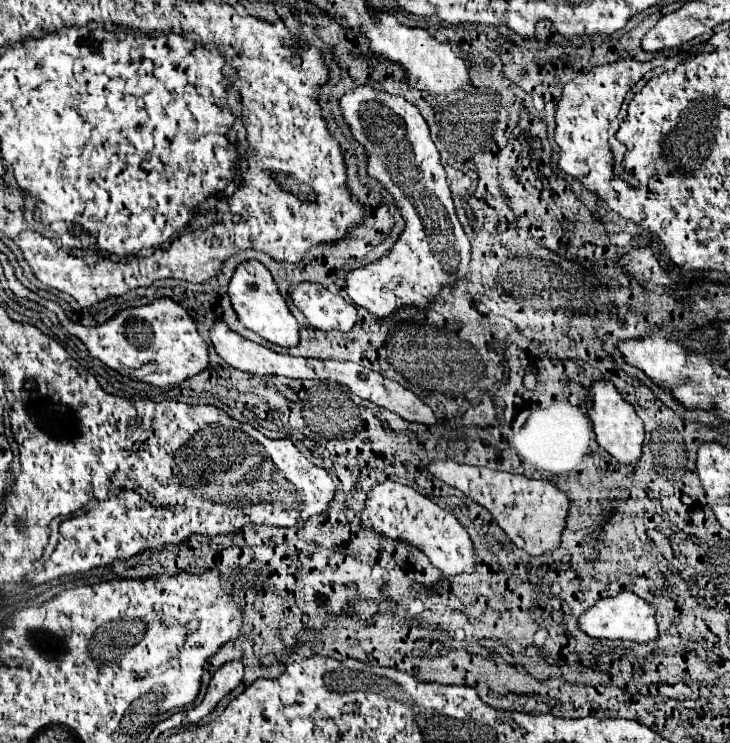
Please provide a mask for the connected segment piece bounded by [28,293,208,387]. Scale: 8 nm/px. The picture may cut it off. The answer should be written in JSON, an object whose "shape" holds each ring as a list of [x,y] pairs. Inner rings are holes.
{"shape":[[[30,293],[28,299],[56,313],[60,325],[66,327],[68,333],[76,335],[86,345],[92,357],[100,359],[102,363],[122,373],[124,377],[144,381],[156,387],[166,387],[166,385],[178,385],[202,373],[208,367],[206,341],[198,335],[194,319],[172,299],[164,297],[142,307],[124,309],[100,327],[82,327],[78,323],[72,323],[56,301],[40,299],[36,293]]]}

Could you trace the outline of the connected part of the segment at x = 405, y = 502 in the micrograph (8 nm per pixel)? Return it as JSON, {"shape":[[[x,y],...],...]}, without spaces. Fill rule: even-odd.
{"shape":[[[384,481],[374,485],[366,497],[366,507],[362,511],[360,525],[374,529],[384,539],[414,545],[430,559],[434,567],[442,571],[443,579],[450,575],[476,571],[476,551],[466,527],[450,511],[438,507],[428,497],[402,483]]]}

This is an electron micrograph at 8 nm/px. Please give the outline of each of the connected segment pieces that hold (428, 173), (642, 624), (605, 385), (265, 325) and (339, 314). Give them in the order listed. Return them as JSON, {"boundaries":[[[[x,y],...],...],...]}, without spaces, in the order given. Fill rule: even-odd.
{"boundaries":[[[[364,85],[344,93],[340,105],[344,119],[352,129],[354,139],[358,139],[368,151],[368,175],[378,179],[380,185],[384,185],[384,189],[394,197],[396,205],[402,209],[402,215],[406,219],[406,229],[402,237],[394,243],[392,251],[376,263],[354,269],[346,279],[348,283],[346,291],[354,301],[354,305],[368,309],[376,319],[392,317],[398,309],[406,307],[424,311],[434,301],[442,299],[440,297],[442,289],[454,287],[454,283],[468,273],[468,263],[470,263],[470,241],[454,213],[452,193],[446,183],[446,171],[440,163],[438,149],[430,139],[428,125],[422,119],[420,111],[398,95],[388,95],[372,89],[370,85]]],[[[622,591],[616,597],[600,599],[580,615],[580,629],[598,639],[626,639],[634,643],[650,643],[658,639],[658,625],[656,625],[656,607],[630,591]]],[[[596,381],[592,387],[592,407],[588,407],[588,415],[594,423],[594,433],[598,445],[610,453],[616,461],[624,465],[636,465],[642,455],[642,441],[644,441],[644,423],[636,415],[634,407],[620,397],[616,387],[610,381]]],[[[246,261],[240,263],[230,287],[228,287],[228,295],[232,299],[232,307],[238,315],[238,319],[254,333],[258,333],[260,337],[264,337],[266,341],[280,345],[280,347],[296,347],[300,343],[300,335],[298,335],[298,321],[296,317],[290,313],[286,299],[280,295],[278,285],[274,283],[270,271],[258,263],[258,261]]],[[[300,283],[290,297],[314,329],[348,333],[356,325],[356,307],[320,285]]]]}

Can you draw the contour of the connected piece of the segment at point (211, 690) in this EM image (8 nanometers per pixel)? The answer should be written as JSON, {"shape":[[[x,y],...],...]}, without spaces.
{"shape":[[[230,661],[230,663],[222,665],[222,667],[214,673],[214,677],[212,677],[212,681],[210,681],[210,685],[208,685],[208,691],[206,691],[202,703],[184,713],[182,725],[196,723],[196,721],[200,721],[202,717],[206,717],[208,713],[212,713],[214,707],[216,707],[216,703],[218,703],[222,697],[226,697],[226,695],[240,683],[242,675],[244,675],[244,665],[242,665],[240,661]]]}

